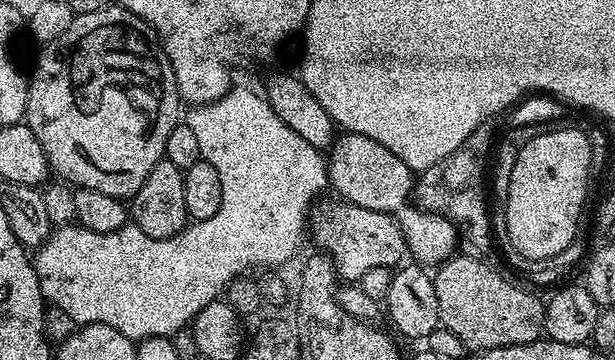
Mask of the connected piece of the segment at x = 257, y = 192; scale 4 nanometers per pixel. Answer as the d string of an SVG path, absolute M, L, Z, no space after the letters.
M231 88L227 94L220 96L216 101L203 106L195 106L189 112L191 114L187 118L185 115L184 122L185 125L192 128L192 133L196 135L196 140L200 144L202 161L212 164L212 168L216 168L216 173L220 176L220 184L224 184L224 200L220 200L220 212L216 212L216 216L208 216L208 220L191 221L185 230L181 230L171 238L153 238L142 231L139 226L133 224L121 226L119 230L112 232L92 232L77 224L57 227L33 255L34 271L36 280L40 280L40 292L43 299L51 306L62 308L77 324L92 322L108 324L112 328L116 328L116 332L120 332L132 340L141 340L148 336L169 338L177 335L187 329L188 324L193 322L206 305L221 299L226 287L235 278L243 277L247 272L261 271L263 268L280 268L276 266L284 265L301 248L302 237L305 234L307 237L308 215L315 205L314 197L328 186L328 162L323 151L312 148L312 144L308 144L308 140L304 140L297 132L292 132L292 128L288 128L288 124L284 124L284 120L280 120L280 116L276 116L276 112L261 93L253 94L250 90Z

